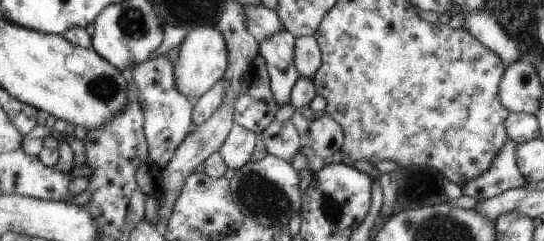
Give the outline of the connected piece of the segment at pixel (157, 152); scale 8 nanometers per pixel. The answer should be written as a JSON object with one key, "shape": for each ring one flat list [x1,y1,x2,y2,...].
{"shape":[[166,54,140,64,134,62,134,66,127,71,130,72,132,84,136,86,136,98,145,116,144,134,148,145,148,157,156,164,156,168,164,169,180,142,192,130,190,124,193,101,186,99,176,90,173,66]]}

